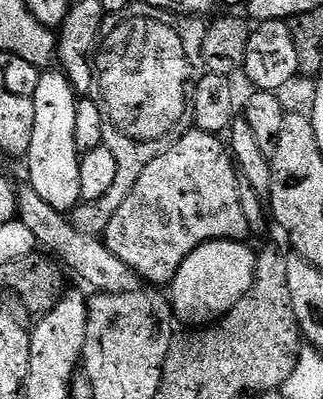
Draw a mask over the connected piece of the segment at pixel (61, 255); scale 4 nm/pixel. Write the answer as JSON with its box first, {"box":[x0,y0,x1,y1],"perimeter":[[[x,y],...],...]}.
{"box":[16,187,138,293],"perimeter":[[[24,187],[19,190],[16,207],[18,220],[34,235],[37,246],[64,265],[68,264],[89,285],[89,290],[98,293],[129,293],[138,288],[136,272],[126,267],[126,263],[122,263],[122,259],[118,259],[118,255],[114,255],[114,251],[110,251],[100,237],[90,237],[75,229],[65,214],[53,209],[33,189]]]}

